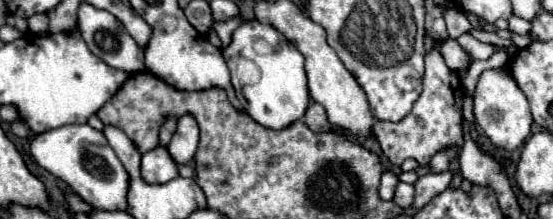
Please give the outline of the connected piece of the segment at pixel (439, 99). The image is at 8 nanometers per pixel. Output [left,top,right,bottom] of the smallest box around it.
[373,48,465,166]

